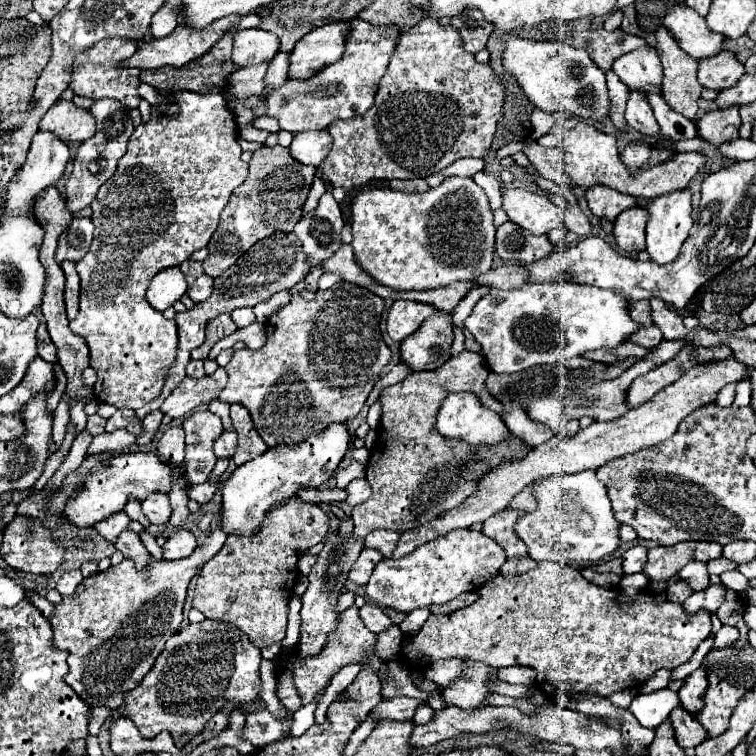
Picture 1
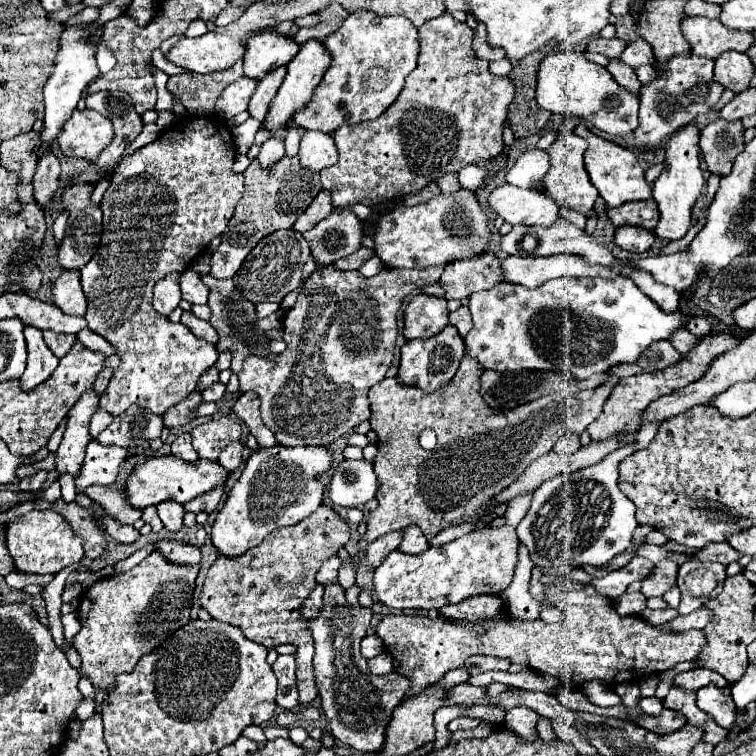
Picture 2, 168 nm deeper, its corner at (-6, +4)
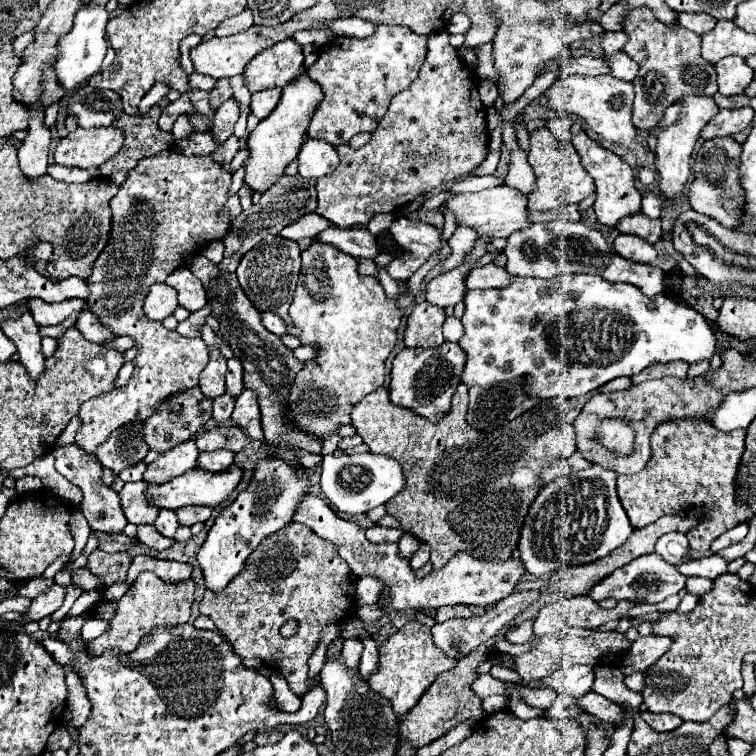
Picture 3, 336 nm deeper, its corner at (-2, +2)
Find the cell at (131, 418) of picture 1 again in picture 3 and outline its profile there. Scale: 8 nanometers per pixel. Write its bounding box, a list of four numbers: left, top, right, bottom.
[96,423,148,477]

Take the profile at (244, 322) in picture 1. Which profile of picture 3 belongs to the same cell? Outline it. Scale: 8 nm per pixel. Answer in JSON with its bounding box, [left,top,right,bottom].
[262,313,286,335]

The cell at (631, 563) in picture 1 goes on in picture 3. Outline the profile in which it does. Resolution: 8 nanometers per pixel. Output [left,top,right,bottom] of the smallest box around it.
[588,553,686,603]

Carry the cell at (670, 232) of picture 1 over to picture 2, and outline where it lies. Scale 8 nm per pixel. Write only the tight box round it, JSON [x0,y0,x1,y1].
[652,123,704,241]

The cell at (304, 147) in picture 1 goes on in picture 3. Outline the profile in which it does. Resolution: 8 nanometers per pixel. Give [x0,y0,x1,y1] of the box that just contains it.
[298,139,338,179]

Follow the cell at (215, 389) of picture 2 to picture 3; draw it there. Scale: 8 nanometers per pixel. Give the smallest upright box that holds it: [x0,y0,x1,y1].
[214,395,234,423]

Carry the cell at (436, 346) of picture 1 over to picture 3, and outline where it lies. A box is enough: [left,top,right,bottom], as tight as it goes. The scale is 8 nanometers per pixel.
[390,341,466,423]

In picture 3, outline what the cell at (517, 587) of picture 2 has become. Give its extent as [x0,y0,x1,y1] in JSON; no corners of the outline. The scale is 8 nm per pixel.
[506,621,532,645]

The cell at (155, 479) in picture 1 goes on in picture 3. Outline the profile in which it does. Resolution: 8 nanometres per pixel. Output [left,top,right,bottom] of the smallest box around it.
[148,465,242,509]

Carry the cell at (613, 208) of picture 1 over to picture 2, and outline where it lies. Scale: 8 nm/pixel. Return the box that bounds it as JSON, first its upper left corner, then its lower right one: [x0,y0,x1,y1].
[606,199,660,231]

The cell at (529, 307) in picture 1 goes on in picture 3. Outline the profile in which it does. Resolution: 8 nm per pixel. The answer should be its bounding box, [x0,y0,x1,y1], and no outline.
[460,273,722,399]

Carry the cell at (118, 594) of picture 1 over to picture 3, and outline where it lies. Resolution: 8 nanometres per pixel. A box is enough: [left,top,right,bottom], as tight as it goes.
[86,573,194,653]

